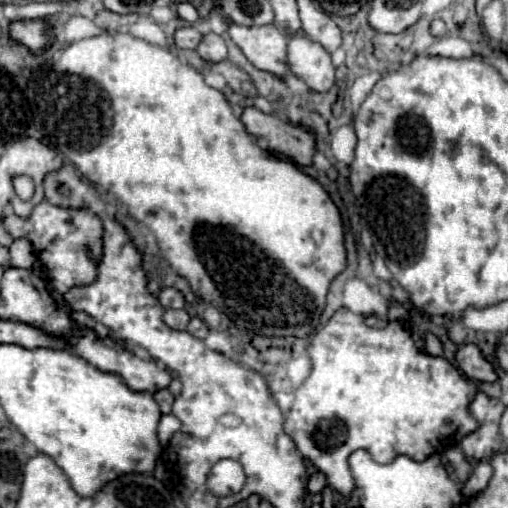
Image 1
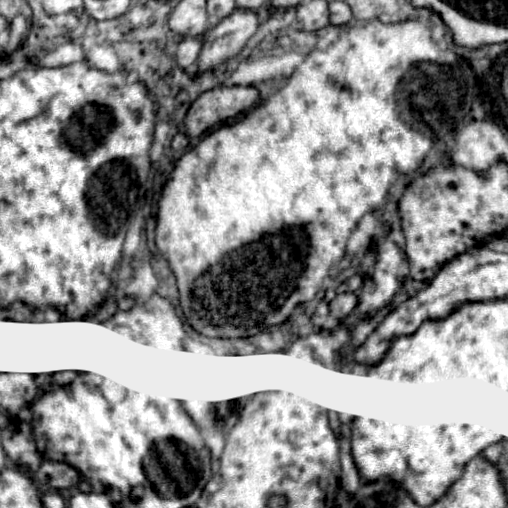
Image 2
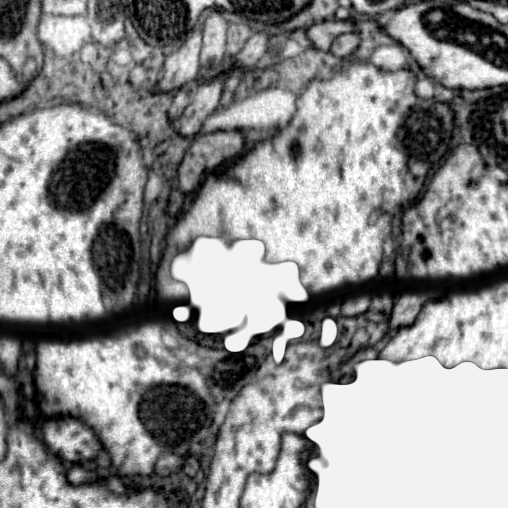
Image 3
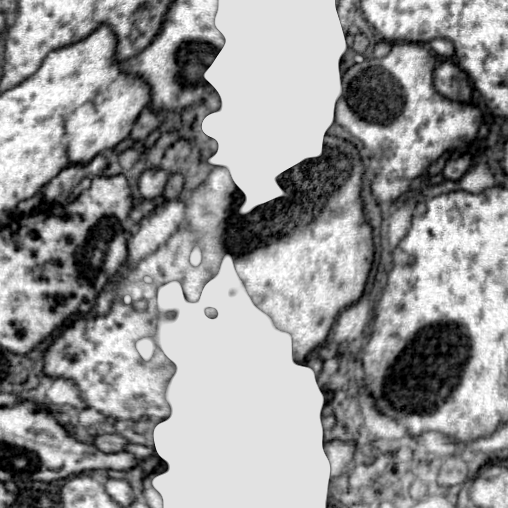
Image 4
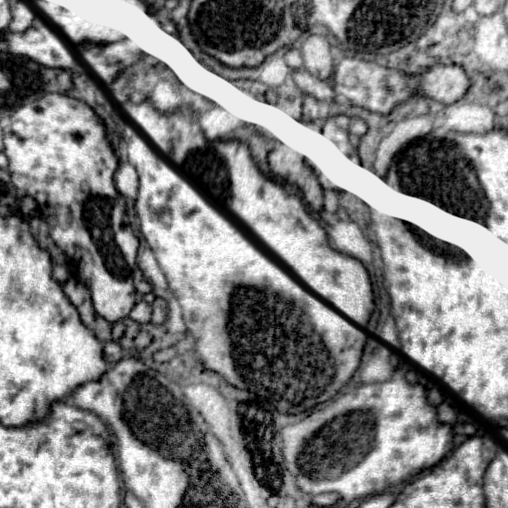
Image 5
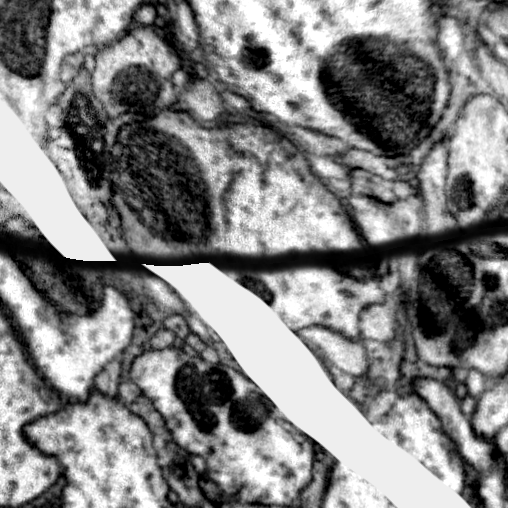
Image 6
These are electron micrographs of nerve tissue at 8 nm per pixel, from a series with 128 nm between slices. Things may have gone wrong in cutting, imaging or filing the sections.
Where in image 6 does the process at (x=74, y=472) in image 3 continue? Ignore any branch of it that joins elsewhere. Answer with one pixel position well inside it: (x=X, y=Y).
(x=69, y=67)

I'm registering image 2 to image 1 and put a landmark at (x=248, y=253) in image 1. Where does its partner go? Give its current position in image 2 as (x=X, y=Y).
(x=262, y=236)

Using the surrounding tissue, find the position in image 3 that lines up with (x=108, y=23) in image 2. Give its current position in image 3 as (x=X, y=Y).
(x=115, y=54)

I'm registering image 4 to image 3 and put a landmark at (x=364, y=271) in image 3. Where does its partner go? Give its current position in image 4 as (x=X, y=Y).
(x=146, y=269)

